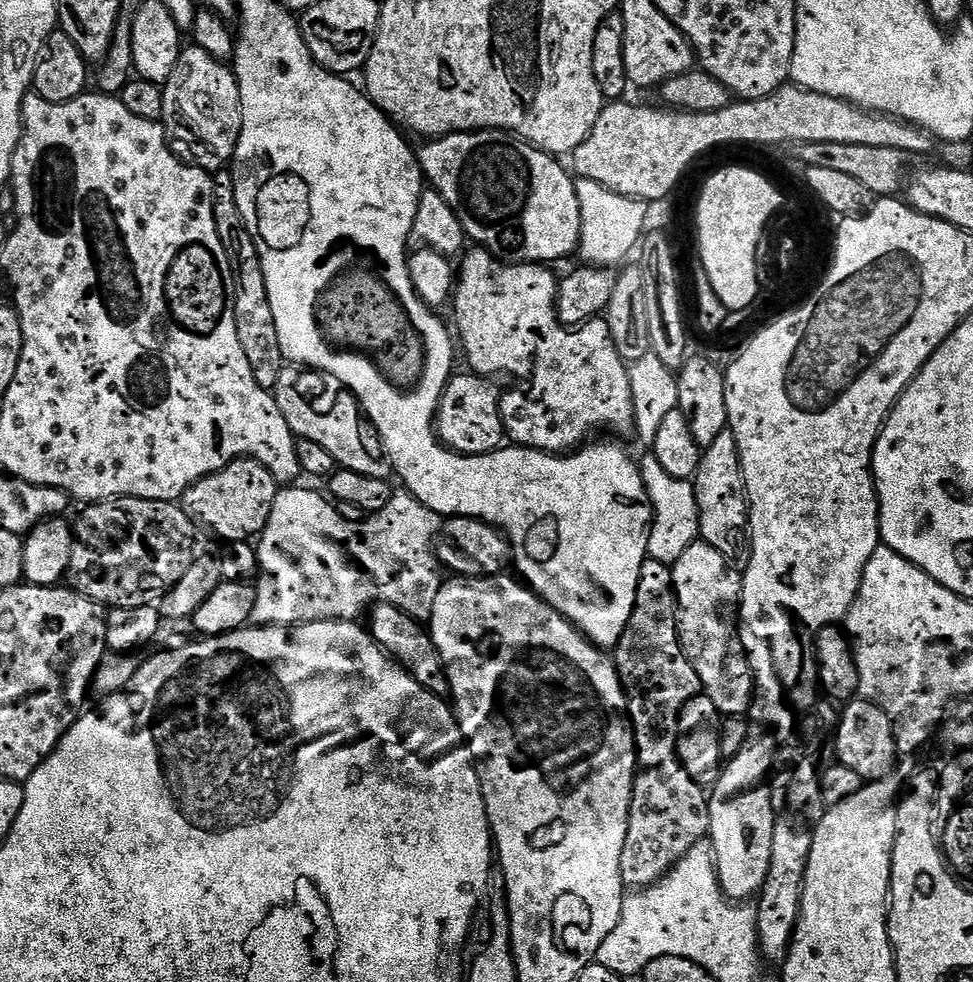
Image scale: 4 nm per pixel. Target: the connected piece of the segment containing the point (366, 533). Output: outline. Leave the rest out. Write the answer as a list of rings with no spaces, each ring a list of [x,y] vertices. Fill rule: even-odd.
[[[284,486],[277,491],[270,518],[258,537],[253,625],[295,626],[319,620],[356,622],[379,603],[392,604],[418,621],[431,621],[434,598],[438,598],[442,583],[442,565],[436,558],[436,537],[442,527],[439,514],[408,491],[396,490],[386,510],[368,514],[364,521],[347,521],[331,499],[320,497],[308,488],[296,487],[300,486]]]

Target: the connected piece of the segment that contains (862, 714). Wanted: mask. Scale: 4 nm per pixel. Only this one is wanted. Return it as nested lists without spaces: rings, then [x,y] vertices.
[[[853,698],[843,705],[834,729],[836,742],[835,759],[850,766],[866,782],[885,780],[893,775],[898,759],[896,732],[892,729],[892,719],[878,705],[863,698]]]

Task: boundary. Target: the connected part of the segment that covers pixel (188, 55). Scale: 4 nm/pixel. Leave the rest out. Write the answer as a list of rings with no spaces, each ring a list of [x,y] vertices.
[[[184,46],[180,49],[178,62],[174,62],[174,70],[170,78],[163,84],[164,115],[162,123],[170,133],[173,141],[181,140],[188,144],[193,152],[195,163],[205,170],[220,170],[231,165],[232,156],[238,146],[238,138],[242,130],[242,110],[240,109],[240,87],[236,81],[235,71],[225,61],[214,58],[206,50],[195,46]]]

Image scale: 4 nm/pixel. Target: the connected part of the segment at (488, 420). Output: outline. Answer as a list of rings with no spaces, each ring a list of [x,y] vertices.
[[[467,374],[468,376],[453,375],[440,399],[440,409],[436,412],[436,435],[440,442],[454,452],[461,452],[463,456],[481,456],[487,452],[494,452],[505,443],[504,419],[500,413],[501,389],[496,389],[491,379],[486,376]]]

